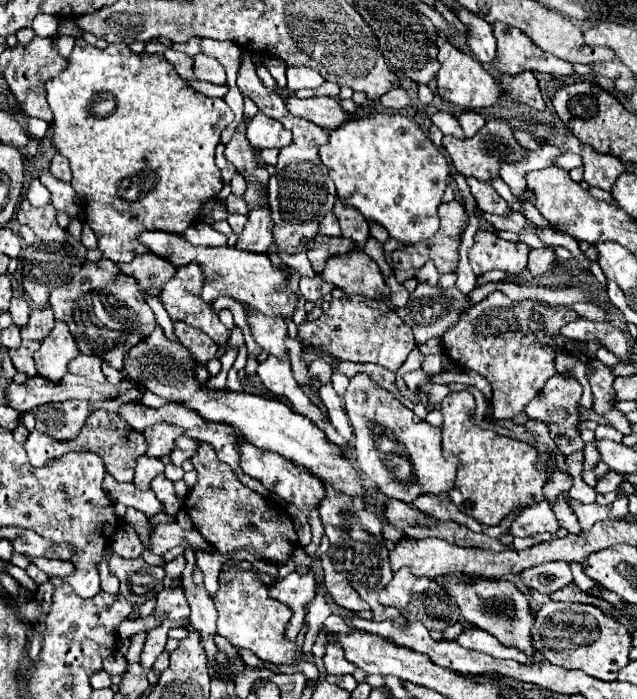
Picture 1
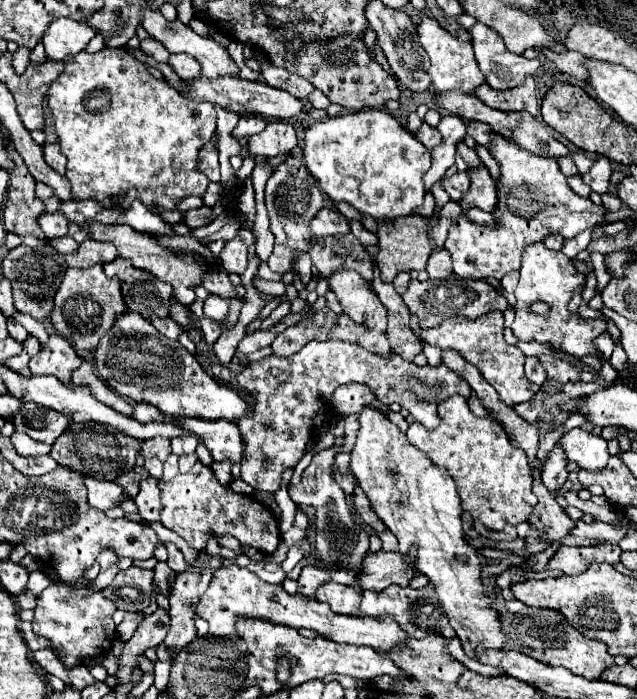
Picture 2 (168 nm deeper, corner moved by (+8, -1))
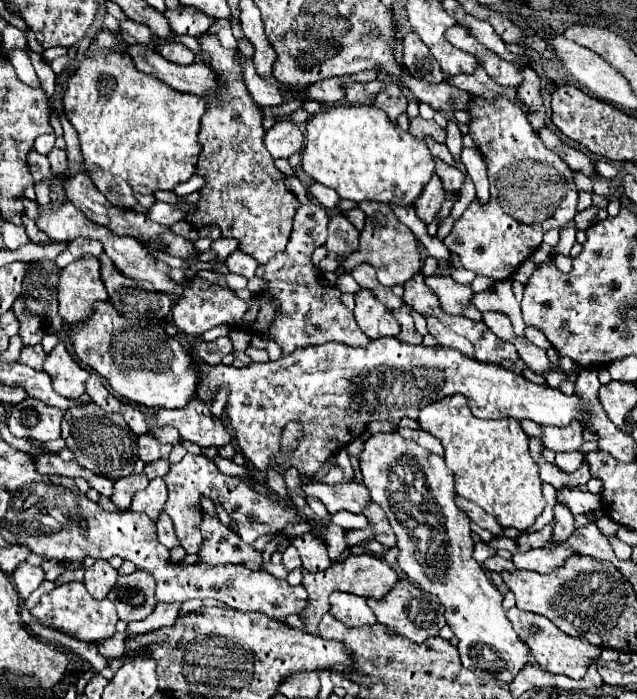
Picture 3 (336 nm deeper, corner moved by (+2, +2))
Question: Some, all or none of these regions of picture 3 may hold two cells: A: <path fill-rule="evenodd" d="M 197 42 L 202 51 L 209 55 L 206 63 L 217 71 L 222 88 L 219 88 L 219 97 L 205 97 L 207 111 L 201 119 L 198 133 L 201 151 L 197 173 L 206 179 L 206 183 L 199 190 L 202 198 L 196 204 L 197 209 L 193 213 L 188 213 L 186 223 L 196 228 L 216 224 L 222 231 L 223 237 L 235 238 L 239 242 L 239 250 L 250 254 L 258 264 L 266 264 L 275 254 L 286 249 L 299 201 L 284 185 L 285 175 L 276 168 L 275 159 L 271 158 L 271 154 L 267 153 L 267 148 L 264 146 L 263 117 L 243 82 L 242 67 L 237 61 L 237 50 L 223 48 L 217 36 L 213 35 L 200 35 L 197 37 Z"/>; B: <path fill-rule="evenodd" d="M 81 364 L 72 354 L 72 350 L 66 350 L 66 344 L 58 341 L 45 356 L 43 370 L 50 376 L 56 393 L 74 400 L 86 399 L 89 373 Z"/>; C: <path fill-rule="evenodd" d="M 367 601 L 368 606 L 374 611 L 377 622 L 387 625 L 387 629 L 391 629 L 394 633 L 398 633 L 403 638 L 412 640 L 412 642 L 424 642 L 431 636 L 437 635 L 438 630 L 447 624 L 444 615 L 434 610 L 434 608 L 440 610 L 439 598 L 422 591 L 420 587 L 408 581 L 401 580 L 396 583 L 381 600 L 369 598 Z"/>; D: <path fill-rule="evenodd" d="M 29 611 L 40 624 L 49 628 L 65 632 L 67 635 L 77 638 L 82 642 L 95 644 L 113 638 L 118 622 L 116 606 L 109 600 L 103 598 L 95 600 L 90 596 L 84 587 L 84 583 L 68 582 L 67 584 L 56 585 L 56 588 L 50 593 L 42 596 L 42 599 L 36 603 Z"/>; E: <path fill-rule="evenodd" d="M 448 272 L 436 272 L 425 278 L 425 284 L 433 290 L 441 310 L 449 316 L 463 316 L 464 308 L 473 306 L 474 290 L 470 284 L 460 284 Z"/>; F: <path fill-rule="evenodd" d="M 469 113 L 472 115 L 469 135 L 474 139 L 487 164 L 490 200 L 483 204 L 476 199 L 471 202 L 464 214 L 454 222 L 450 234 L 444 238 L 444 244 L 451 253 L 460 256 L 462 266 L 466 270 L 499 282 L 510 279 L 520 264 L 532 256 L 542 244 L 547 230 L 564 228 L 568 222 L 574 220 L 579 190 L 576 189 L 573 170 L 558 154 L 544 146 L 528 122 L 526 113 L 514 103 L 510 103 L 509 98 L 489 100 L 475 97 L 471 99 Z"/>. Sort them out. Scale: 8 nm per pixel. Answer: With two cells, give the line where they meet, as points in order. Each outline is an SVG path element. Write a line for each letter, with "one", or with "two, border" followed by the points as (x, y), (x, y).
A: one
B: one
C: one
D: one
E: one
F: one

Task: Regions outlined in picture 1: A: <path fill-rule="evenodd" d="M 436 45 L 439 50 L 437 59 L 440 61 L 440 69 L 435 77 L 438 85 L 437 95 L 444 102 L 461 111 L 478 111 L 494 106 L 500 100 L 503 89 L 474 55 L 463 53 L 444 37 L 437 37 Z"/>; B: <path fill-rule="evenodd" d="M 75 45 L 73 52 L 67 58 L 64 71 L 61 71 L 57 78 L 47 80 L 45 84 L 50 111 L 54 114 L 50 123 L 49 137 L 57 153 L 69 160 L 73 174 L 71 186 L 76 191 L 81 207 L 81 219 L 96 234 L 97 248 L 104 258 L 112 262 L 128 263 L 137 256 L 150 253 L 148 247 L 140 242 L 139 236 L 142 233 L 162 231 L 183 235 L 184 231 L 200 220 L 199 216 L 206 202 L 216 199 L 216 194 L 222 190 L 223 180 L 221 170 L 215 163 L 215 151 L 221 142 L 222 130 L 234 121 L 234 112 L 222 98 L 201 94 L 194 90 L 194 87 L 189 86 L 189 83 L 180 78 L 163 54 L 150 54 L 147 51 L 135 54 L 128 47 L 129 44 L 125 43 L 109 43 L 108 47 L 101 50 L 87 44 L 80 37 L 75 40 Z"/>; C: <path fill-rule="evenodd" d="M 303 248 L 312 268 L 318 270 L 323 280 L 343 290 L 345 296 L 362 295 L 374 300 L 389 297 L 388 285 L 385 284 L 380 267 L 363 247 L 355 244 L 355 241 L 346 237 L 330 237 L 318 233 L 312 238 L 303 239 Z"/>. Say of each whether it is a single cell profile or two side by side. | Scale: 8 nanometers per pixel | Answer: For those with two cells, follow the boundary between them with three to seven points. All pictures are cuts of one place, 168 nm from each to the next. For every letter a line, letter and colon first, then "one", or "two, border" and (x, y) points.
A: one
B: one
C: two, border (358, 246), (331, 255), (326, 260), (321, 273)

